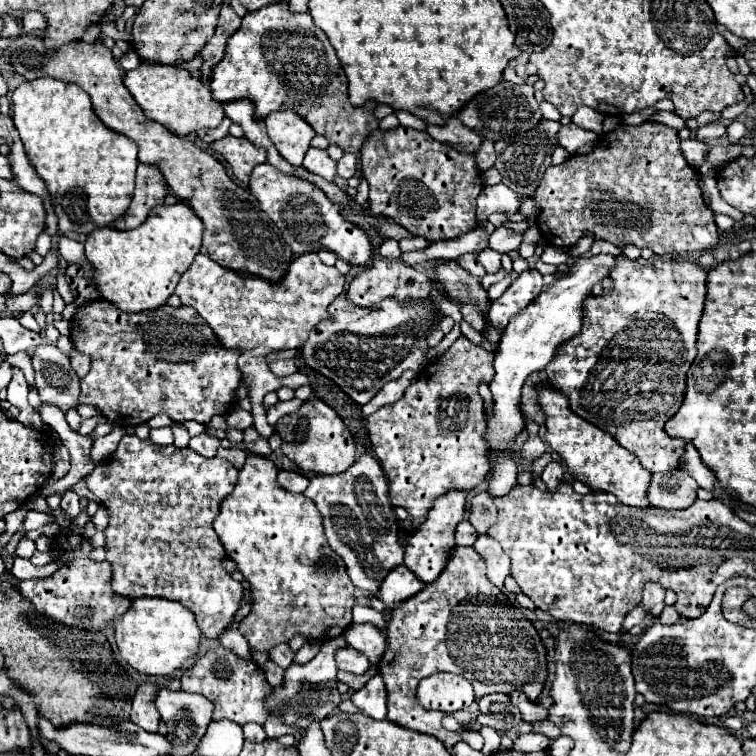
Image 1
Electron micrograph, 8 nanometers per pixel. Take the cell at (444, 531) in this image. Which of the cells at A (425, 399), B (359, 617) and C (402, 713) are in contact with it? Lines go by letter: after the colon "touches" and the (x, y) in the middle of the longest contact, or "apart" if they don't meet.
A: touches (444, 494)
B: apart
C: touches (445, 567)

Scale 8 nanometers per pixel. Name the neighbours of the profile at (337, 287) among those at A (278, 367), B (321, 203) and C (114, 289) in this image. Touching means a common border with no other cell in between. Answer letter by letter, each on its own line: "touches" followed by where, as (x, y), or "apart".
A: touches (277, 375)
B: touches (305, 253)
C: touches (184, 272)

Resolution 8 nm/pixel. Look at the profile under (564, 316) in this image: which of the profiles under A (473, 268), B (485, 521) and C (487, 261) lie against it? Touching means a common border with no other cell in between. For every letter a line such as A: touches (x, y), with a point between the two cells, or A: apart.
A: apart
B: touches (489, 495)
C: apart

